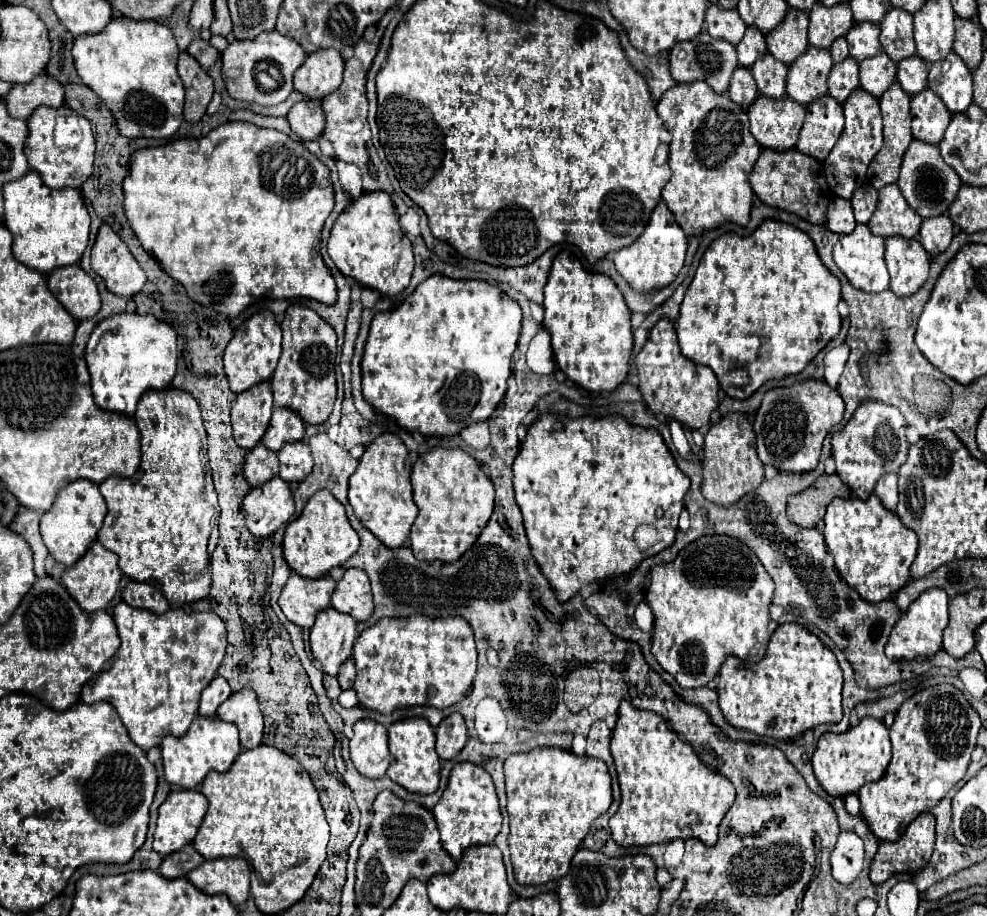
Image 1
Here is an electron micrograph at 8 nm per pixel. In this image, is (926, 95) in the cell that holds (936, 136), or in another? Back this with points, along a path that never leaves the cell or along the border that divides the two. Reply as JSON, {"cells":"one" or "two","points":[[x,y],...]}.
{"cells":"one","points":[[936,131],[926,125],[929,97]]}

